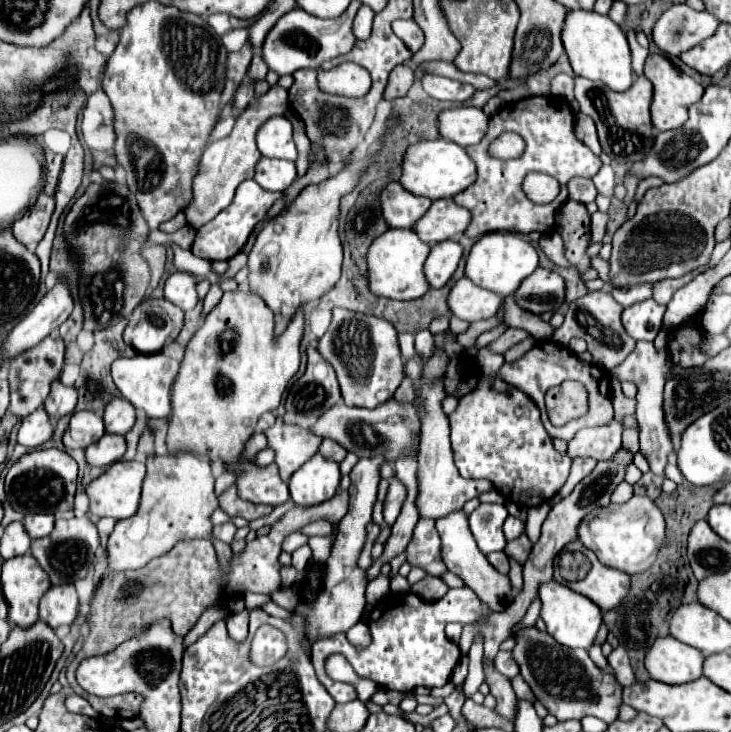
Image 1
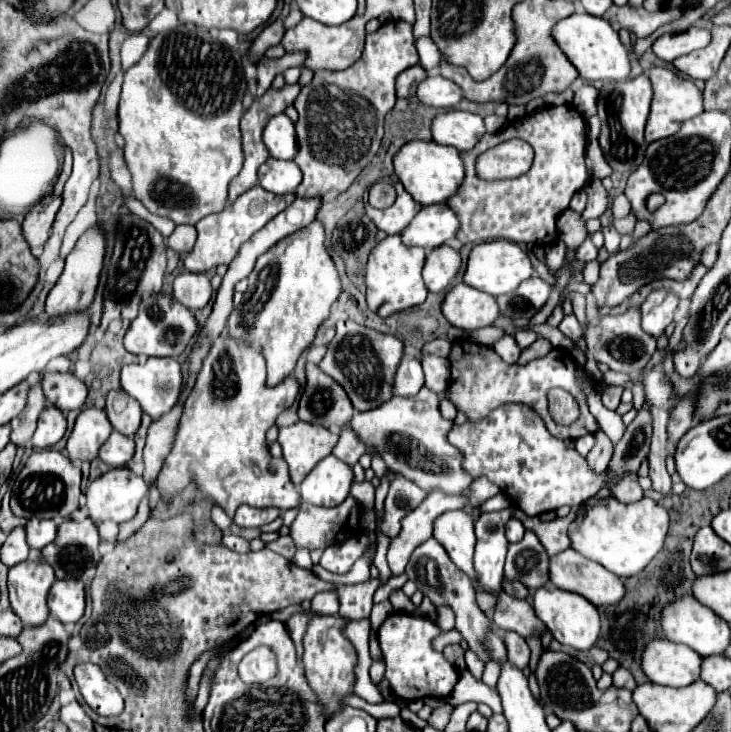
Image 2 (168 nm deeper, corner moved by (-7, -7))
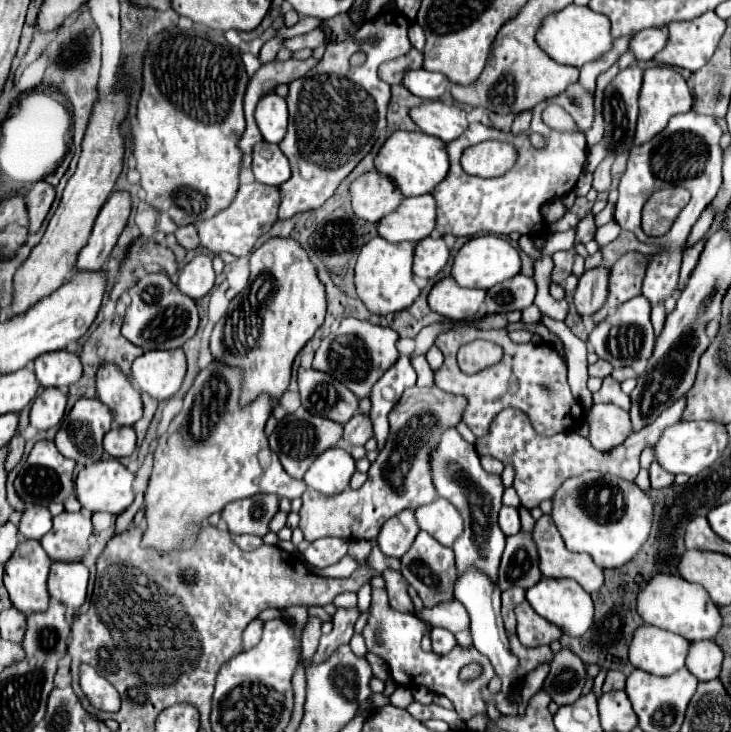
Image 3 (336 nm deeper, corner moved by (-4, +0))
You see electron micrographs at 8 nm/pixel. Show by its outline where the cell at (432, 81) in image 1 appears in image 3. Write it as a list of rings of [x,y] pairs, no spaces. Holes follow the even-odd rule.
[[[417,69],[417,71],[407,71],[403,85],[417,97],[421,99],[439,99],[447,87],[449,87],[449,79],[445,79],[445,75],[441,73],[431,73],[425,69]]]

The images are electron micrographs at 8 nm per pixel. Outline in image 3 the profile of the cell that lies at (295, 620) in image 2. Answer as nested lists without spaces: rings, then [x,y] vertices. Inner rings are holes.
[[[309,617],[305,629],[303,629],[303,637],[301,637],[301,655],[305,659],[305,663],[311,661],[315,649],[317,649],[317,643],[319,643],[319,637],[321,637],[321,619],[319,617]]]

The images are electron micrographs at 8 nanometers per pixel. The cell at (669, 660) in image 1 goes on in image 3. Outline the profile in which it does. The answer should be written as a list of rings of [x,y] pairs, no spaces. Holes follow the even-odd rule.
[[[643,625],[629,645],[629,661],[641,671],[667,677],[685,667],[689,647],[691,643],[677,633]]]

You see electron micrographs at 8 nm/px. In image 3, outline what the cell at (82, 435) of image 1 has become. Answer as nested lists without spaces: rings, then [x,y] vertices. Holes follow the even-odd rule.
[[[97,397],[95,399],[79,399],[71,413],[67,415],[67,419],[63,421],[61,429],[57,431],[57,437],[55,437],[55,445],[59,449],[61,455],[77,461],[77,463],[95,463],[99,461],[99,457],[103,455],[103,435],[111,429],[111,421],[113,421],[113,415],[109,411],[109,407],[105,407]]]

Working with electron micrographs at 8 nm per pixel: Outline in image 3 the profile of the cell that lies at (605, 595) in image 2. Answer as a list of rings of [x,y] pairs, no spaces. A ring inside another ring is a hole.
[[[543,515],[537,521],[533,539],[539,549],[539,567],[543,577],[575,579],[587,593],[595,593],[603,587],[603,569],[593,563],[591,555],[567,551],[551,515]]]

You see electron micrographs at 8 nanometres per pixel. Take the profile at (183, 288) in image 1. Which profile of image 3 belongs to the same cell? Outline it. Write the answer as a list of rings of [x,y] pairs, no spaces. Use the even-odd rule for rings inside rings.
[[[197,255],[183,269],[177,271],[177,287],[191,299],[205,297],[215,283],[215,271],[211,267],[211,257]]]

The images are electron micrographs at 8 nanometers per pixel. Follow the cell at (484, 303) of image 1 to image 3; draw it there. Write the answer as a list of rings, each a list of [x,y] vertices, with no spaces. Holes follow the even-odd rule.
[[[445,277],[431,289],[429,307],[451,321],[461,321],[477,317],[483,309],[483,299],[483,289],[461,287],[453,277]]]

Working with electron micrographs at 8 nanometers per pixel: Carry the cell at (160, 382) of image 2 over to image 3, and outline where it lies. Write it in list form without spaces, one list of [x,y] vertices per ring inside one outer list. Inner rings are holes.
[[[183,349],[145,351],[133,361],[127,377],[135,389],[149,393],[157,401],[165,401],[179,391],[185,369]]]

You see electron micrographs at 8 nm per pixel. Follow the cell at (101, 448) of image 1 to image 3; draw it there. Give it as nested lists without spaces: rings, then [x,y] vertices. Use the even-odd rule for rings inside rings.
[[[133,427],[111,429],[111,431],[107,431],[107,435],[103,439],[103,449],[111,457],[127,457],[135,451],[135,447],[137,447],[137,437],[135,437]]]

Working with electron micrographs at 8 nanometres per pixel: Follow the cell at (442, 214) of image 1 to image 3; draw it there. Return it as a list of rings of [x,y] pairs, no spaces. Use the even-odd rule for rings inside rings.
[[[433,195],[405,199],[397,211],[379,223],[379,235],[391,243],[419,243],[429,237],[437,225],[437,207]]]

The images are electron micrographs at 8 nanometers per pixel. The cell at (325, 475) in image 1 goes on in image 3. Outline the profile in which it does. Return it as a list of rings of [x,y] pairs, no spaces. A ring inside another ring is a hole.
[[[333,447],[321,453],[311,463],[303,481],[313,491],[319,491],[323,495],[337,495],[349,487],[349,479],[353,473],[355,473],[353,457],[345,449]]]

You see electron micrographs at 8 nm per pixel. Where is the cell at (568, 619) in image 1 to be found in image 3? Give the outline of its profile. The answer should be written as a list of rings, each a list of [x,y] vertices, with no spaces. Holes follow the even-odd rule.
[[[541,579],[537,585],[527,589],[527,601],[537,615],[557,625],[569,637],[581,637],[593,623],[593,599],[579,583],[571,579]]]

